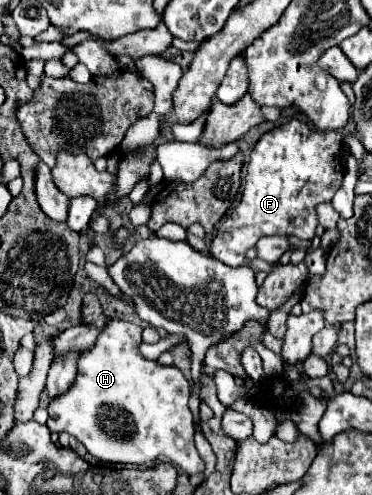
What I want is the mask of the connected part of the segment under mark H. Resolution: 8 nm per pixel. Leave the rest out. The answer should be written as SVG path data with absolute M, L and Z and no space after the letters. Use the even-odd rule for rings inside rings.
M110 319L106 329L98 335L96 339L96 345L82 353L82 357L78 359L78 377L74 381L74 385L62 395L62 397L56 397L50 401L50 407L48 407L48 421L46 425L50 427L50 431L66 431L70 435L74 435L86 449L90 455L94 455L96 459L100 461L108 461L108 463L130 463L130 465L154 465L156 461L168 461L180 469L184 469L188 475L196 475L196 473L204 473L204 461L202 457L198 455L196 451L196 445L194 445L194 417L192 417L192 411L188 409L188 399L190 399L190 383L188 379L182 375L182 371L178 367L160 367L156 361L144 361L142 355L138 353L138 343L142 341L142 327L134 325L134 323L126 323L126 321L120 321L120 319Z

